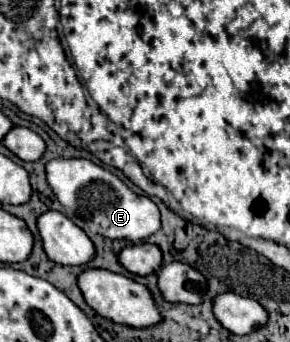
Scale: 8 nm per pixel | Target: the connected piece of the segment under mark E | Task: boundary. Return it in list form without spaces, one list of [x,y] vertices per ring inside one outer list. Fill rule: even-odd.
[[[54,159],[46,167],[46,177],[56,199],[70,211],[78,209],[82,219],[94,217],[96,233],[108,239],[126,239],[136,243],[154,235],[162,227],[160,209],[150,197],[136,195],[112,171],[98,167],[88,159]]]

